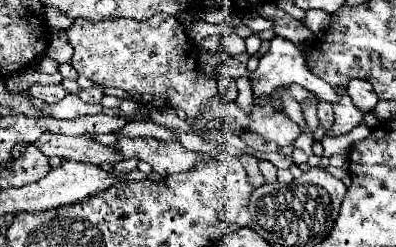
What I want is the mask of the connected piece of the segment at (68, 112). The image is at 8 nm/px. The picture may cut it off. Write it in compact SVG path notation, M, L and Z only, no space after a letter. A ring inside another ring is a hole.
M68 94L60 102L50 104L46 108L42 108L40 112L44 116L52 116L56 120L66 120L66 118L78 118L78 116L84 116L84 114L100 114L102 112L102 104L86 104L78 96Z

